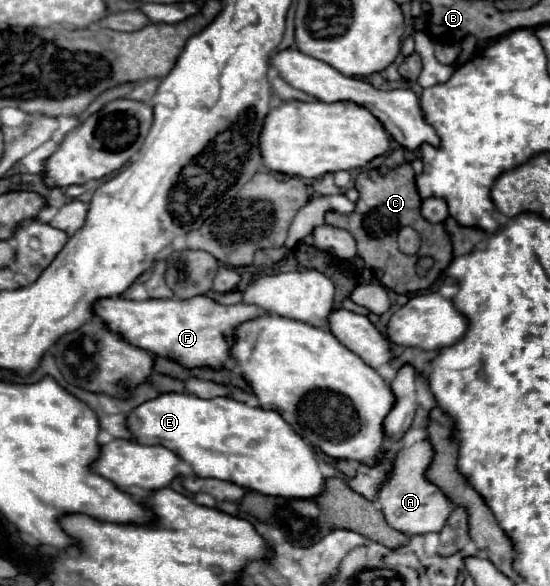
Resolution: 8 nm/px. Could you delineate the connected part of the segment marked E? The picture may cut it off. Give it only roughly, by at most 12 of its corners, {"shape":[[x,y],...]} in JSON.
{"shape":[[160,394],[128,416],[136,442],[202,478],[320,496],[326,476],[278,412]]}

